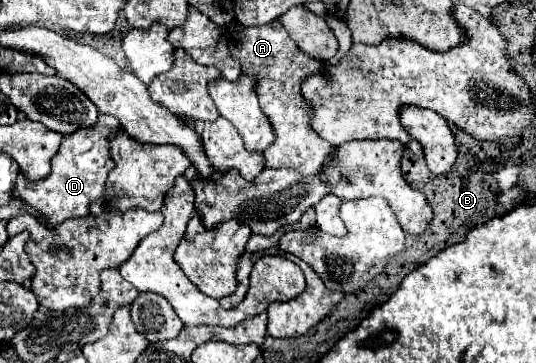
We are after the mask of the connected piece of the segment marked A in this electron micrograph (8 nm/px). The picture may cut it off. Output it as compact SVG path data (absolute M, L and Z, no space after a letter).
M278 19L260 25L260 27L244 27L238 35L234 35L232 43L232 57L242 65L244 75L254 75L258 79L258 99L262 111L268 115L276 141L272 147L264 151L266 167L282 169L282 167L298 167L302 175L314 175L322 169L326 159L332 155L334 147L324 141L314 129L310 127L312 109L306 105L300 85L310 75L320 75L326 69L322 59L306 55L286 33L286 29L278 23Z

